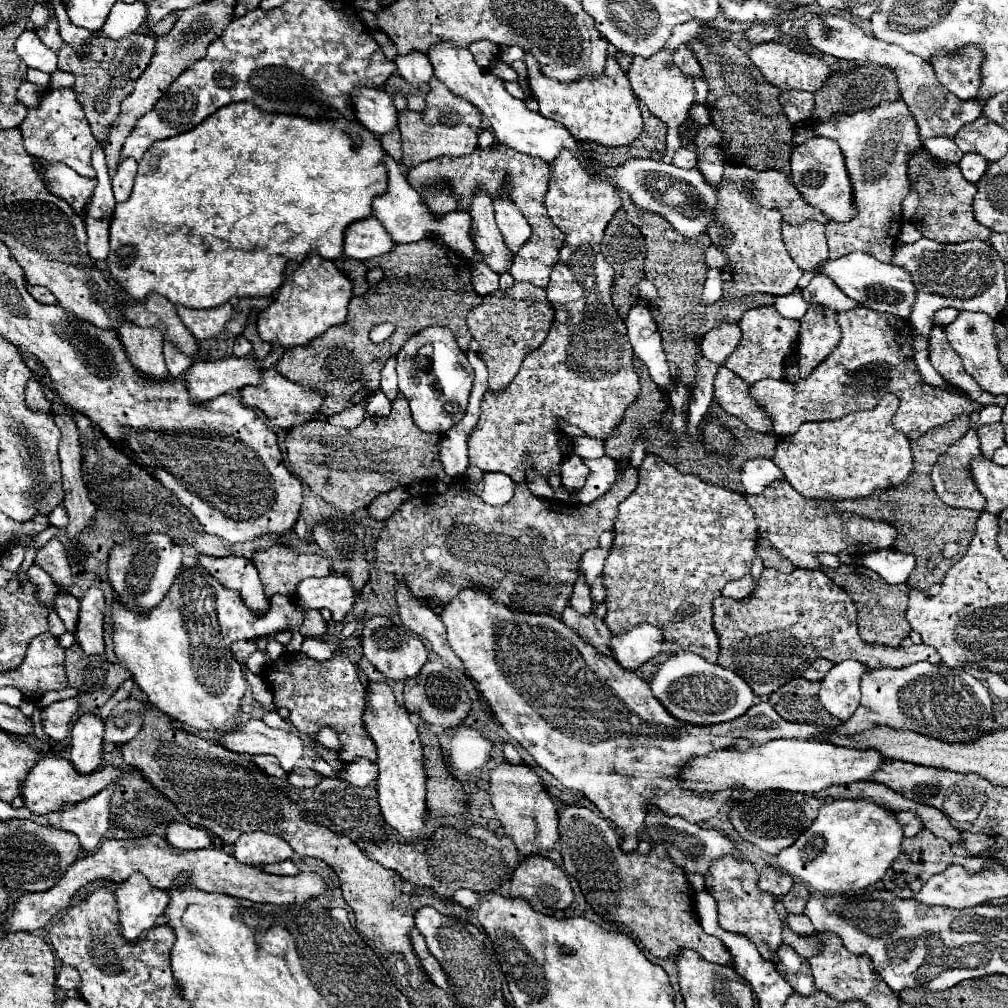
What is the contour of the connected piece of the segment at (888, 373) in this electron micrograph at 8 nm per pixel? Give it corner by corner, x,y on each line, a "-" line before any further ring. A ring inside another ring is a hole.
864,306
838,312
836,320
842,330
840,344
806,380
800,380
798,384
786,380
760,380
752,384
752,398
758,400
760,408
772,418
778,436
794,434
804,422
836,420
850,412
872,410
884,394
896,394
900,398
892,424
910,440
916,440
928,430
962,414
980,412
984,408
982,404
972,402
964,392
950,392
924,384
914,362
914,330
906,320
886,312
866,310

